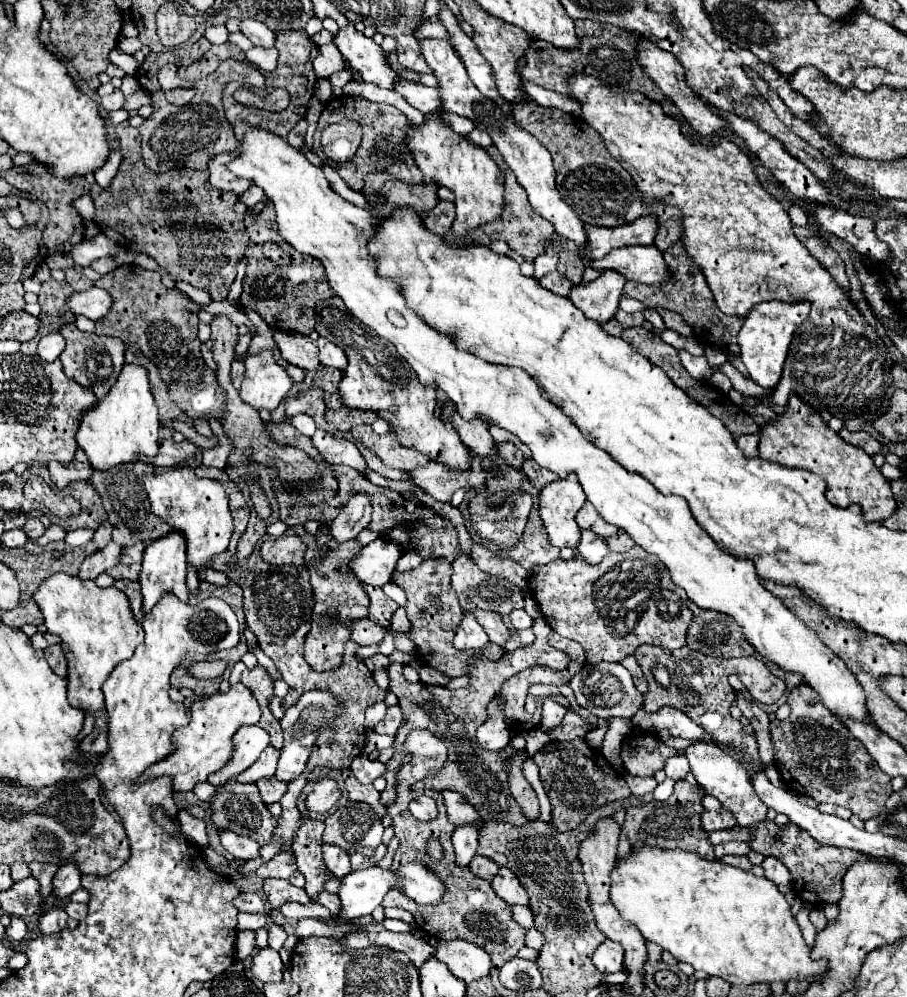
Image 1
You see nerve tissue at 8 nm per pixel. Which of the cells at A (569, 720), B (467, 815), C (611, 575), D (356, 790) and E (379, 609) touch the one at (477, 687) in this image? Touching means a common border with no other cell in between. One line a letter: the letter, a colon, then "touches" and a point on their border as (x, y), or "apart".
A: apart
B: touches (466, 802)
C: touches (547, 622)
D: touches (380, 801)
E: apart

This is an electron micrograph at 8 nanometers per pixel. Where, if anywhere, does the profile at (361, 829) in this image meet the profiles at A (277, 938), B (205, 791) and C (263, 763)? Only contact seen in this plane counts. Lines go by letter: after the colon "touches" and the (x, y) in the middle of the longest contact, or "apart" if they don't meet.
A: apart
B: apart
C: apart

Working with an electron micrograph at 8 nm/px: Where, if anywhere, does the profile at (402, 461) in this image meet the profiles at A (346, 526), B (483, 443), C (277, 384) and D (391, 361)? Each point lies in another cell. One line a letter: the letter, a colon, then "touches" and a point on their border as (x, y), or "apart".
A: apart
B: apart
C: apart
D: touches (408, 446)

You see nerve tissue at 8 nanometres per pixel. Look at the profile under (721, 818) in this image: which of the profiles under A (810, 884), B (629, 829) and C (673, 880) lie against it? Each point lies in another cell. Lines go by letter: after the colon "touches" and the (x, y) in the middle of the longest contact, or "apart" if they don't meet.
A: touches (723, 830)
B: touches (702, 823)
C: apart

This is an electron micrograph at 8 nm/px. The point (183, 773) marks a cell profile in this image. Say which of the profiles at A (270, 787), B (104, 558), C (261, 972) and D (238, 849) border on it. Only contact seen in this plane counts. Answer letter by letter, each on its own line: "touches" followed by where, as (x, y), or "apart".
A: apart
B: apart
C: apart
D: apart

